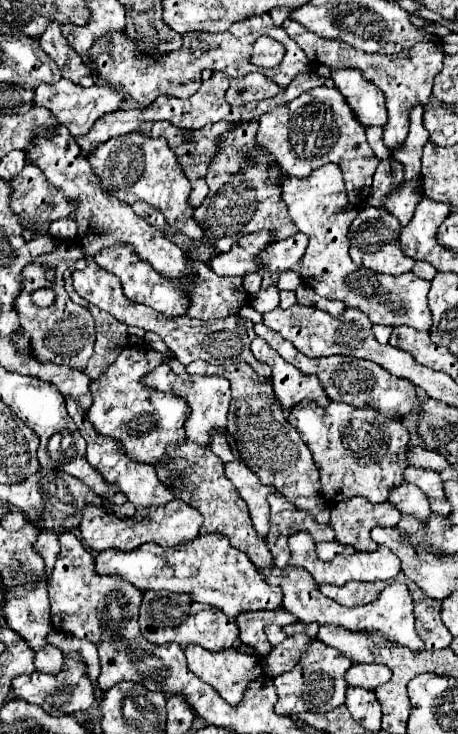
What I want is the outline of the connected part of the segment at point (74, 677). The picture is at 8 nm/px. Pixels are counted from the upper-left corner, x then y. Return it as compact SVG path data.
M70 655L64 659L64 673L60 673L60 677L52 677L46 673L30 673L30 675L20 675L12 681L12 689L16 693L18 699L24 699L28 703L40 705L46 713L52 713L52 717L60 717L64 713L78 713L78 711L86 711L96 695L94 695L94 685L84 677L84 663L80 661L80 657Z

